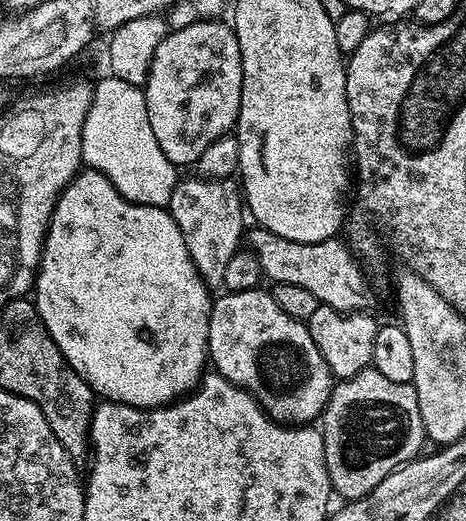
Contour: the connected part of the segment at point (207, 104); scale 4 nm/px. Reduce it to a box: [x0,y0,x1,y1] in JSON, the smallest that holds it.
[142,19,243,167]

